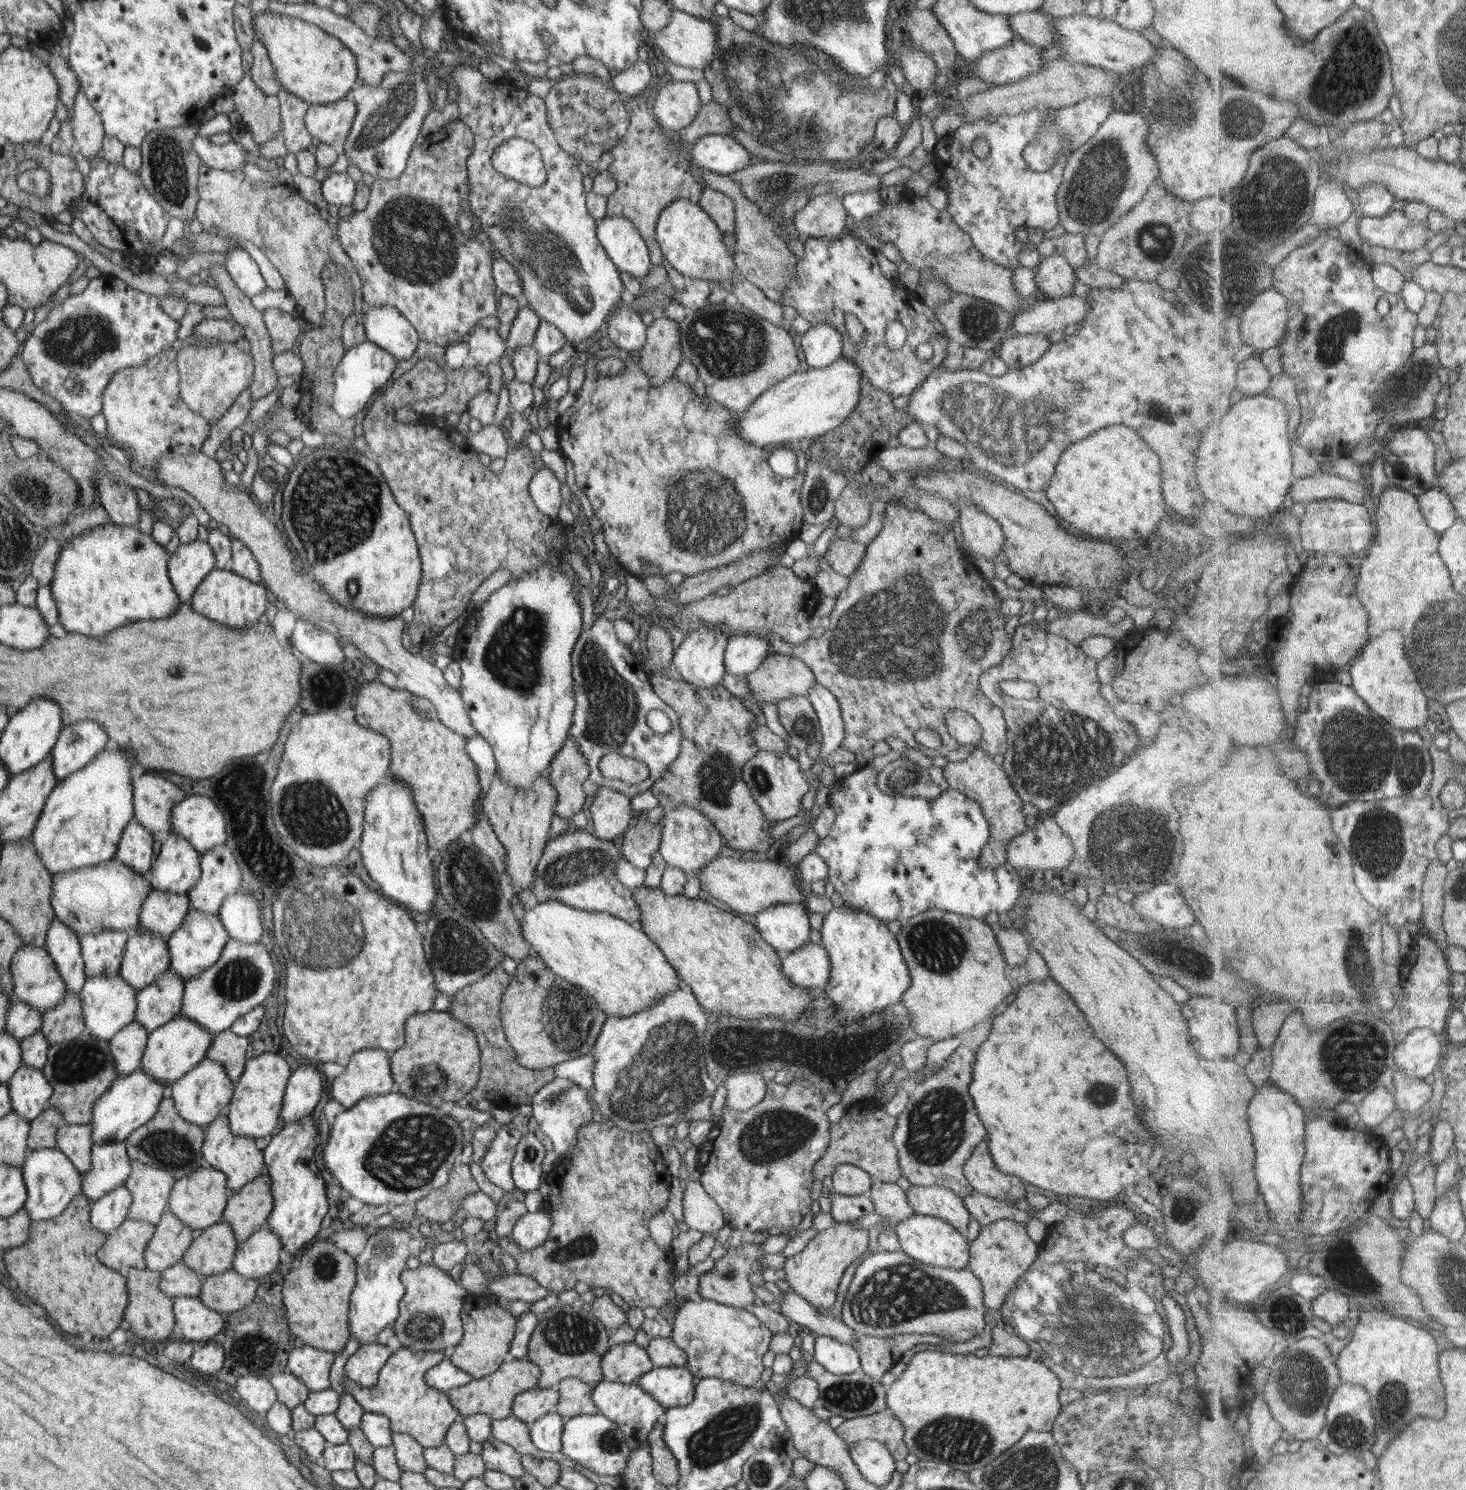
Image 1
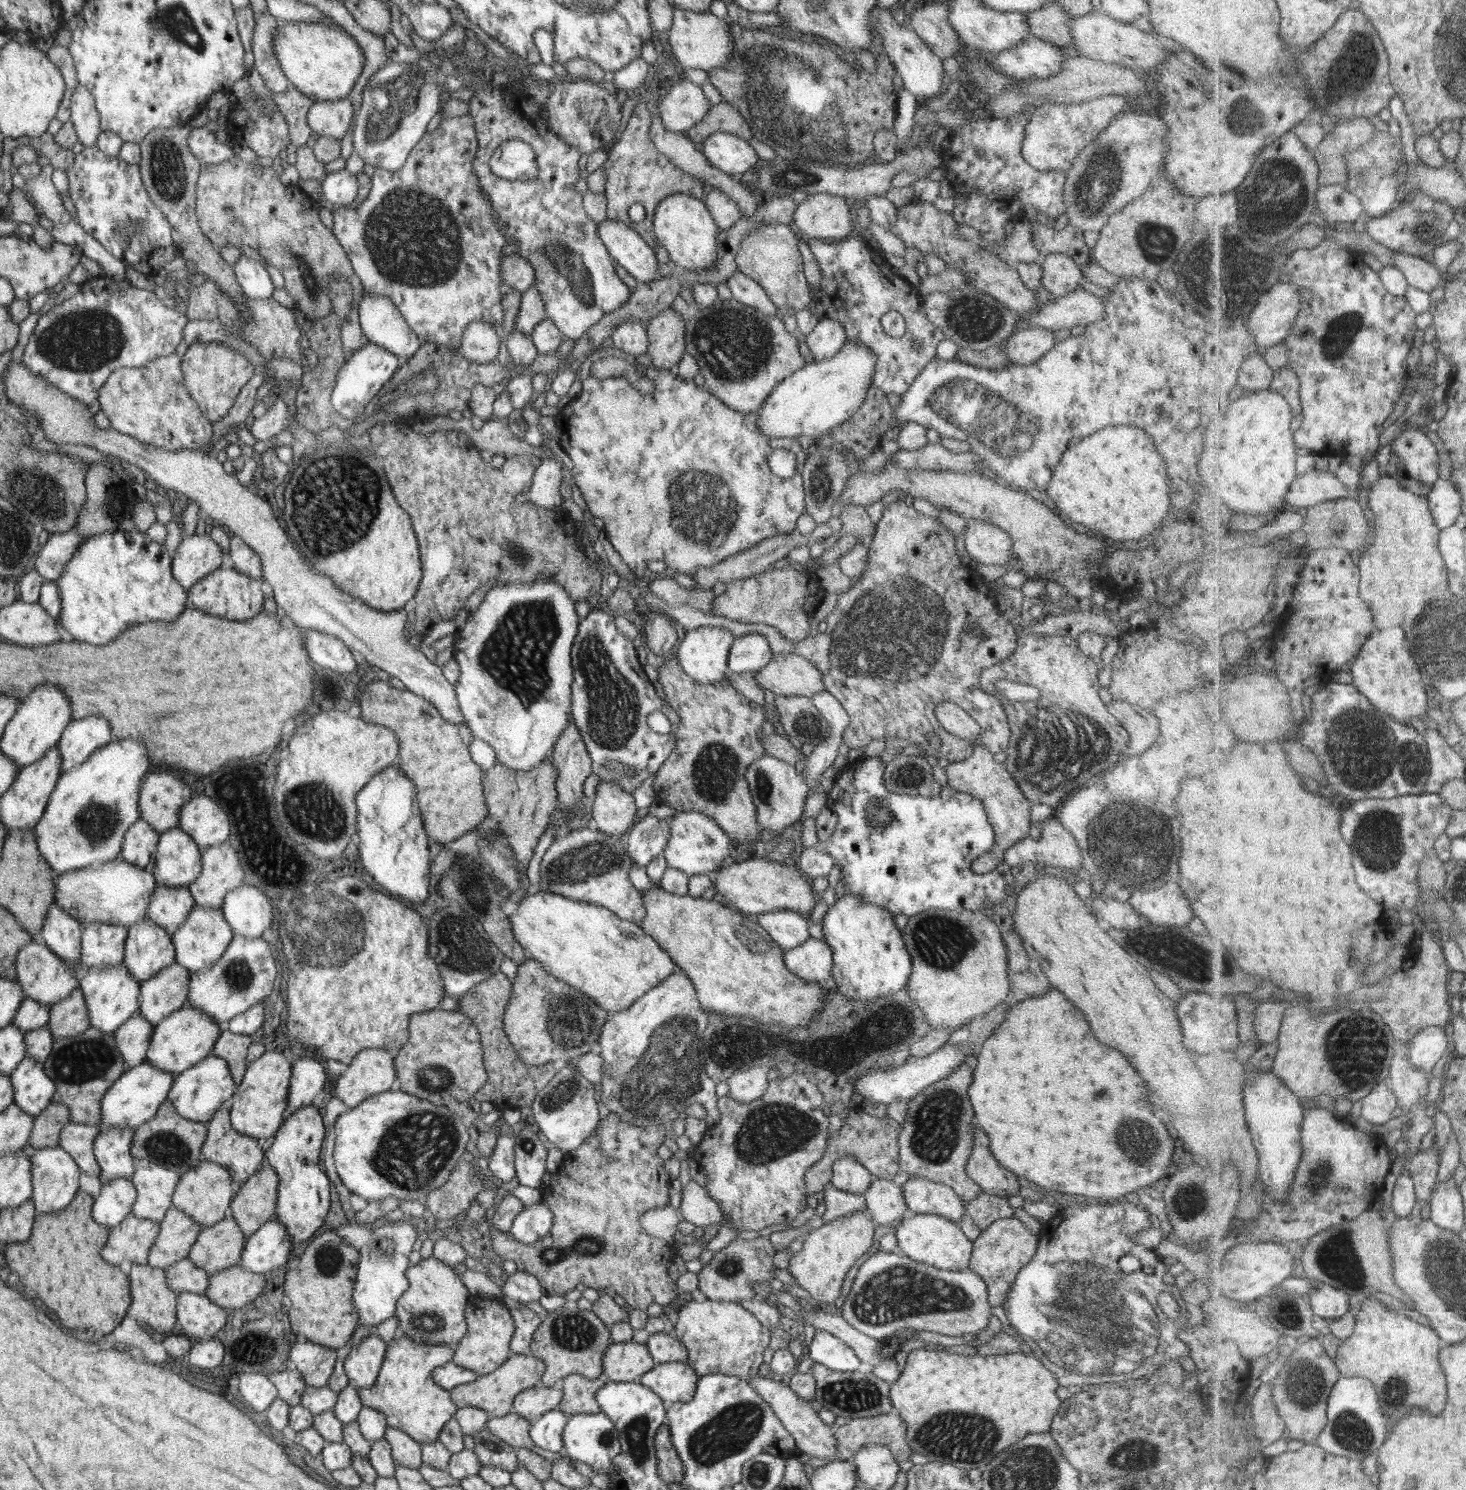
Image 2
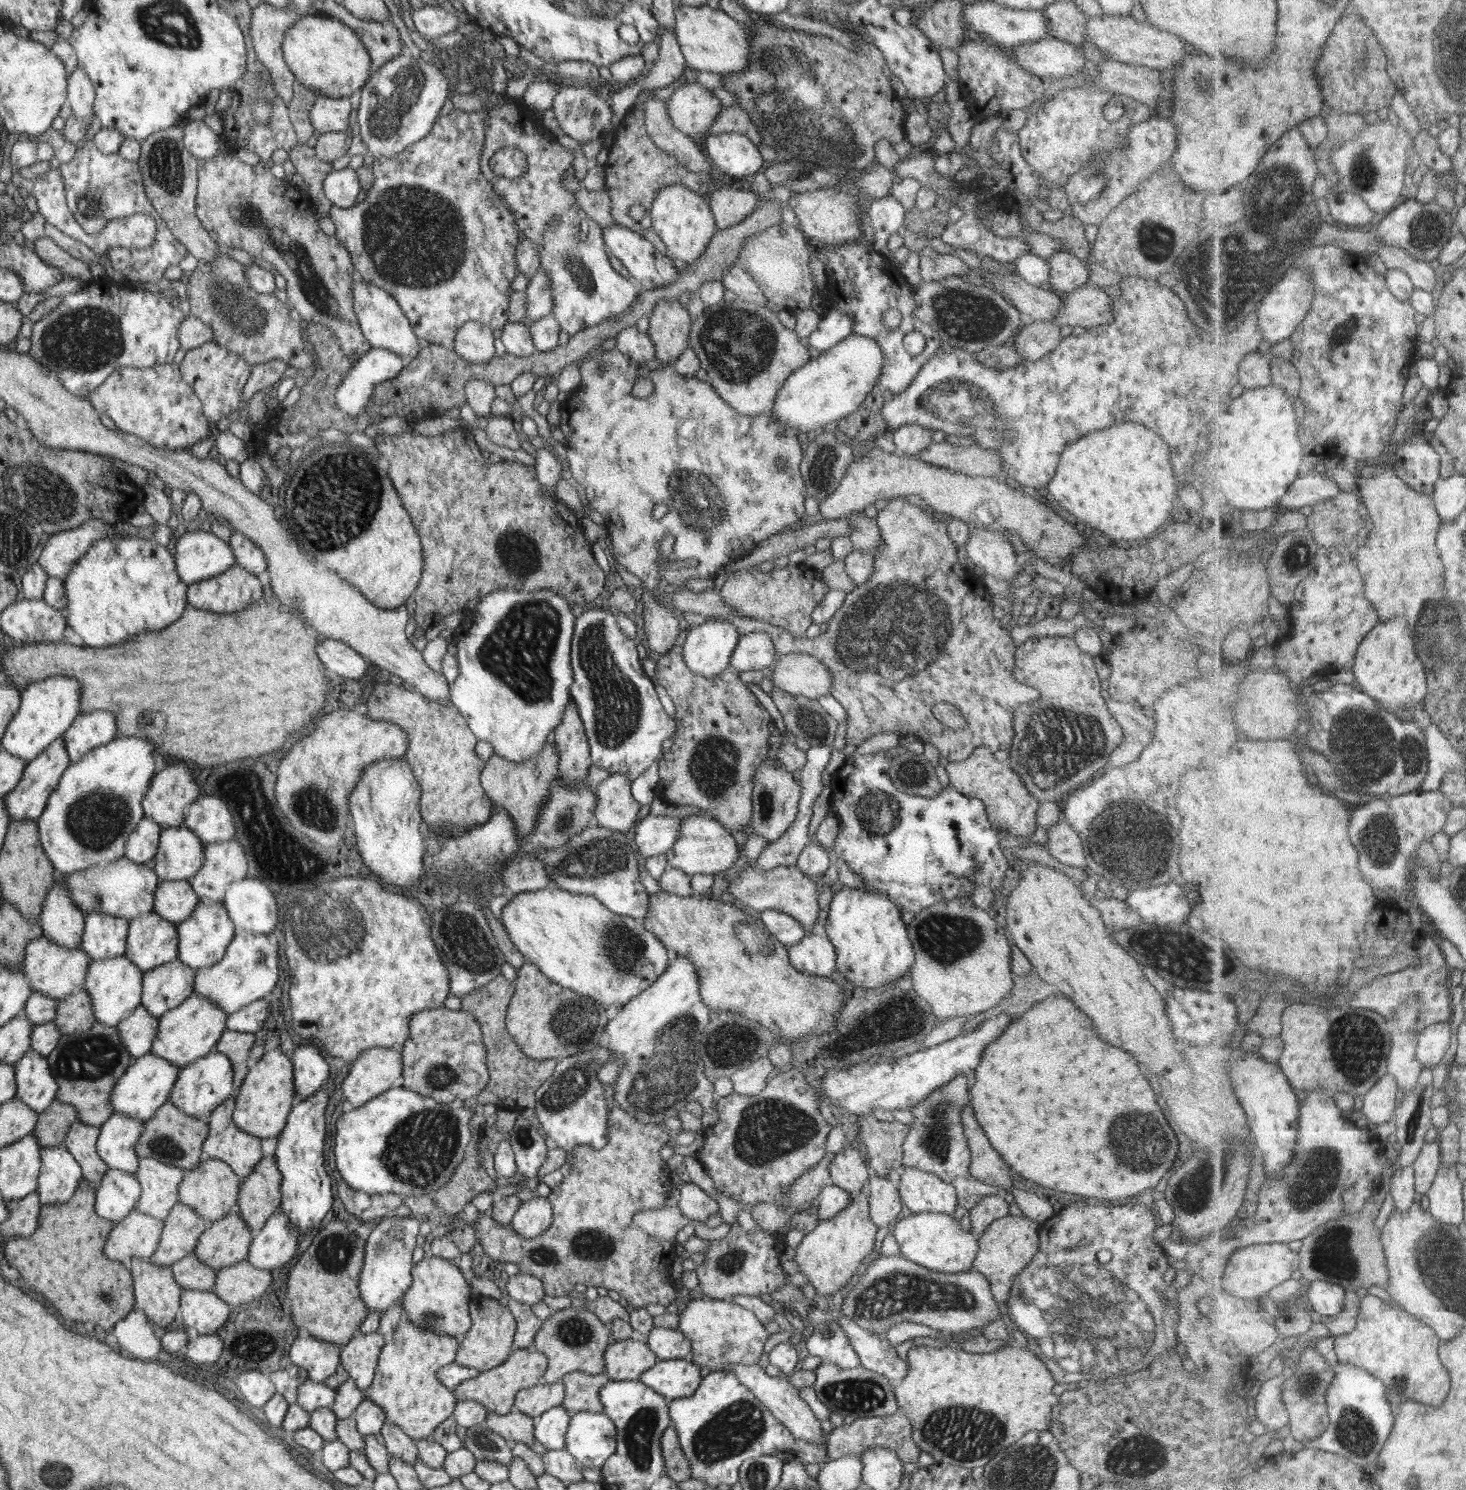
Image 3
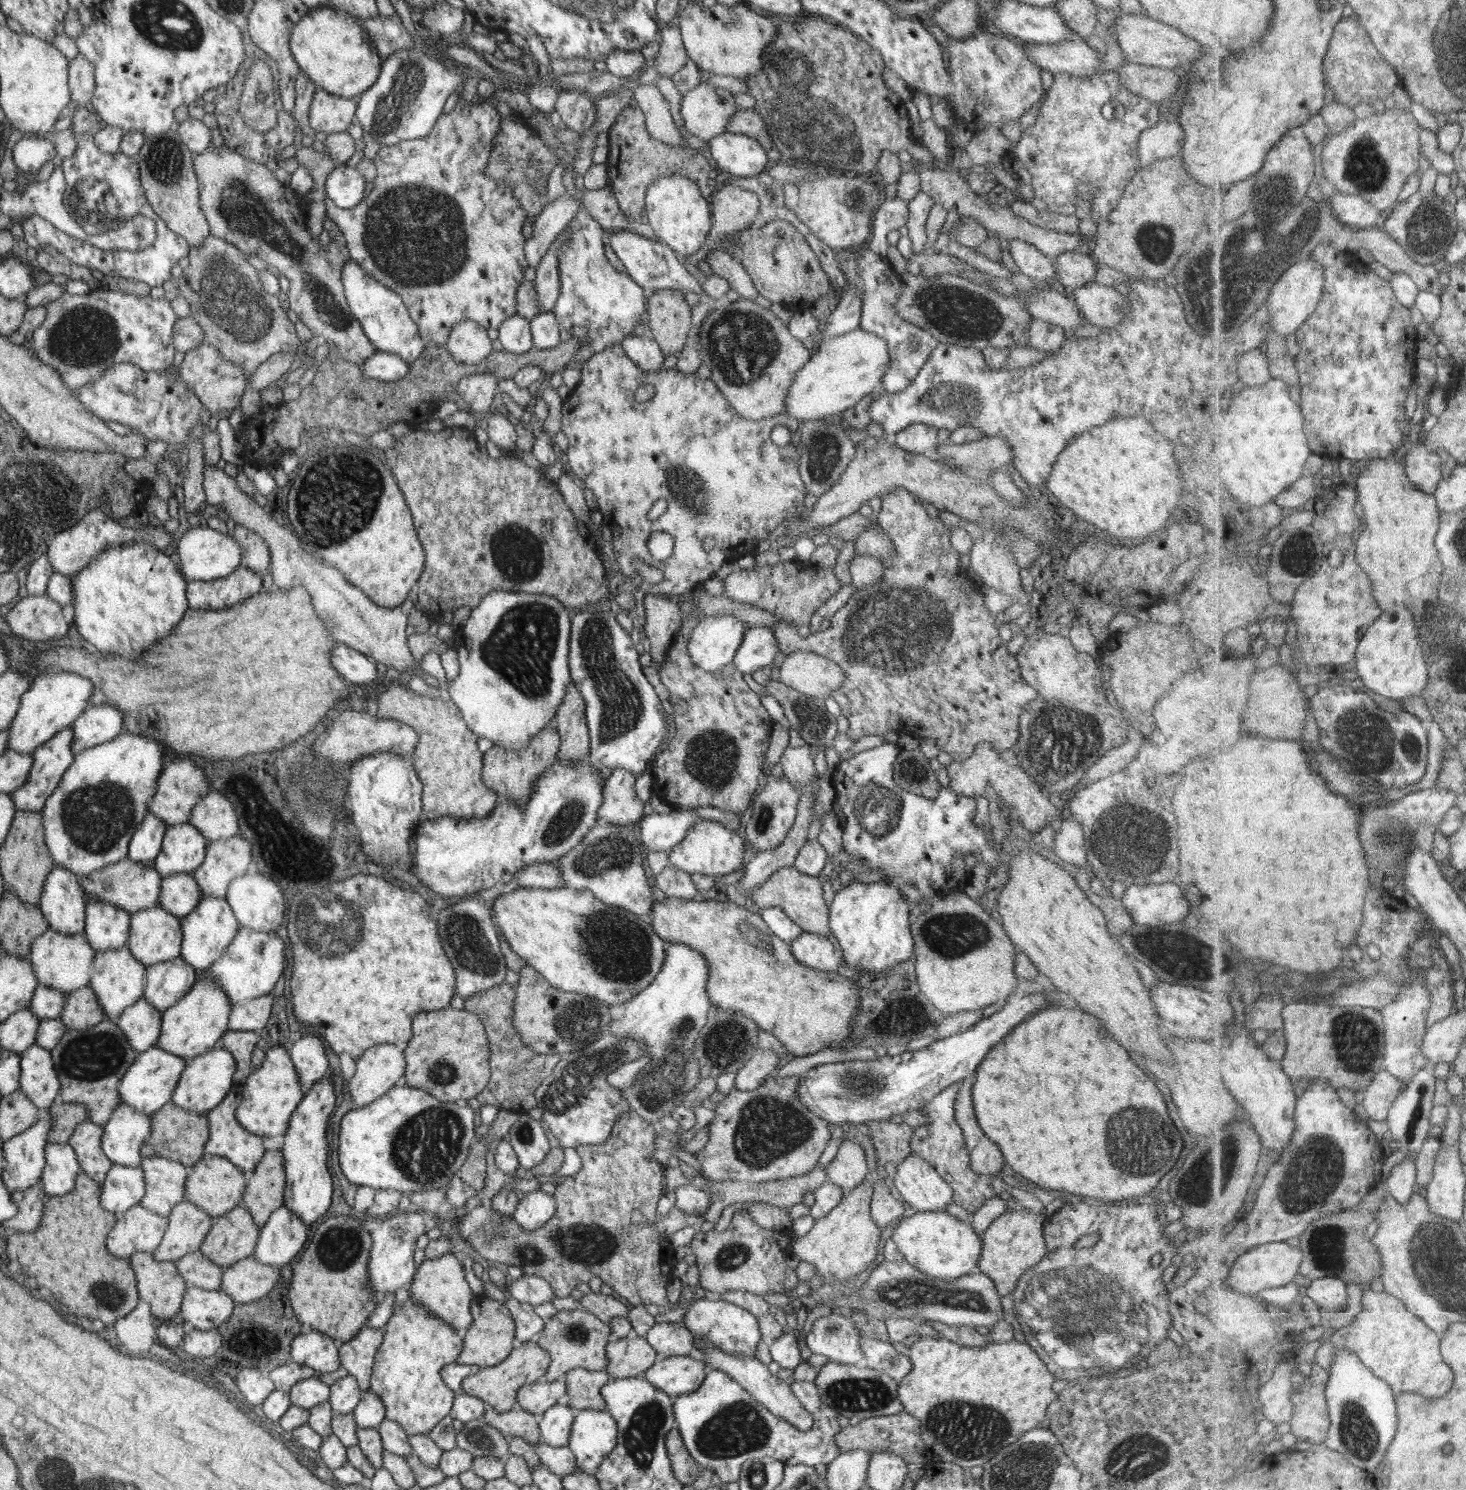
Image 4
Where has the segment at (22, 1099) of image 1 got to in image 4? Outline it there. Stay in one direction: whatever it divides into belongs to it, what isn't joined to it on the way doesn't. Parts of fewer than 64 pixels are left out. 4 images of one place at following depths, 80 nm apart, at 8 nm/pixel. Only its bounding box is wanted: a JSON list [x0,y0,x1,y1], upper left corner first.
[19,1043,61,1110]

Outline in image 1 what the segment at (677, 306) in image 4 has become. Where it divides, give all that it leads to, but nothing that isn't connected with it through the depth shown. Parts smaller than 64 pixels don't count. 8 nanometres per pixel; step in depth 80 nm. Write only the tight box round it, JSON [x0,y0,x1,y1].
[638,316,683,387]

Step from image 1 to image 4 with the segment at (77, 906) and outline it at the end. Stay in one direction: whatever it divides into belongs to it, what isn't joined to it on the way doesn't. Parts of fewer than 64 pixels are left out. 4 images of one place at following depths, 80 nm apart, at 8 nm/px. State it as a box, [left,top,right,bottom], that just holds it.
[81,857,164,915]

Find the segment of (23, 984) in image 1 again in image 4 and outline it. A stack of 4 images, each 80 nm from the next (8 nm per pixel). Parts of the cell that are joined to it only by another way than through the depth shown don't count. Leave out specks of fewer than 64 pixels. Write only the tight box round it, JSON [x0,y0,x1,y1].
[28,929,96,995]

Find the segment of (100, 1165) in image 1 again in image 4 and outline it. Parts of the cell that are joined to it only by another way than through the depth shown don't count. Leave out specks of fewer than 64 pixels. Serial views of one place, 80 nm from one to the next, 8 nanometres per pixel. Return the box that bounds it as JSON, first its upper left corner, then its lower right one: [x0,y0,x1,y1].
[101,1103,152,1168]

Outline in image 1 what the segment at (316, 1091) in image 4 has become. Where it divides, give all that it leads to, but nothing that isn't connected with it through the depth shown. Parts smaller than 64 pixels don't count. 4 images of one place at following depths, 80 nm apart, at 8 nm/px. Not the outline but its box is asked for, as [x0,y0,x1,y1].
[264,1113,328,1260]

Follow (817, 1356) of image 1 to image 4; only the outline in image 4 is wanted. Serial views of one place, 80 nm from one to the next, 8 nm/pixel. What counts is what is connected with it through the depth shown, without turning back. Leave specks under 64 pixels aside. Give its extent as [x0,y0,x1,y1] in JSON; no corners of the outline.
[804,1313,866,1365]

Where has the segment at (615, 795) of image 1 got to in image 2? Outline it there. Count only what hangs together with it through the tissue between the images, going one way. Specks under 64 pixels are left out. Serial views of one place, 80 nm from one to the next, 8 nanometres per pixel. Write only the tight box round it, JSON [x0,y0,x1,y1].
[592,781,637,837]

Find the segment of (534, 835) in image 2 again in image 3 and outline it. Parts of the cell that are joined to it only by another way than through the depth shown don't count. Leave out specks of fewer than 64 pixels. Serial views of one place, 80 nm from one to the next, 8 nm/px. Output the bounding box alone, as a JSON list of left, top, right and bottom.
[481,740,559,843]

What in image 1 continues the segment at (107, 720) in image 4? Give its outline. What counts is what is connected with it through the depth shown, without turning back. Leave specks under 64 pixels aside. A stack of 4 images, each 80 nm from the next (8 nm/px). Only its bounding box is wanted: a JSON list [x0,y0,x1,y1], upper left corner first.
[52,720,110,782]

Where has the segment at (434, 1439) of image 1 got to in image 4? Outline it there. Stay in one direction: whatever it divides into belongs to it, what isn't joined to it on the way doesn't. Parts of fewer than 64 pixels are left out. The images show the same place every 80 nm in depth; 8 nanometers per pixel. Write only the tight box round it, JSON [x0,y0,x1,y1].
[370,1298,463,1435]

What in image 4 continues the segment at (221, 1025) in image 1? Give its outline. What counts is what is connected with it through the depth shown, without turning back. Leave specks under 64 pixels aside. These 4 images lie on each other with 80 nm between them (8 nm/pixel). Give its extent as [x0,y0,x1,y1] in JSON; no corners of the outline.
[206,927,286,1006]

